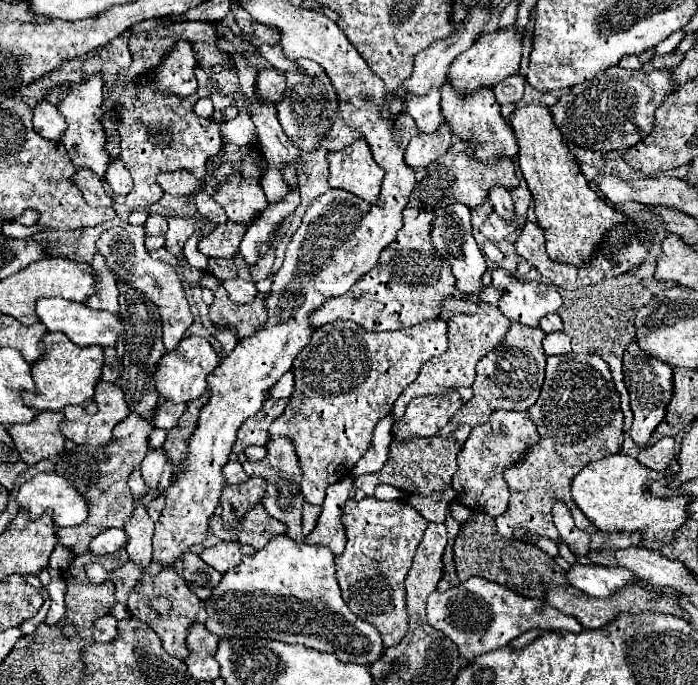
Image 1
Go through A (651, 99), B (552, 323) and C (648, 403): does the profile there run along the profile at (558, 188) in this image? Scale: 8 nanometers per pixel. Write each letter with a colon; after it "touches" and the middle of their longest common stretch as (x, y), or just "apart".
A: touches (555, 126)
B: apart
C: apart

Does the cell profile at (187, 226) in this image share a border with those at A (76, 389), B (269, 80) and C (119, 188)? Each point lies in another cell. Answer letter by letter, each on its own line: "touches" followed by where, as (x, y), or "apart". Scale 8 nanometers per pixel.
A: apart
B: apart
C: apart

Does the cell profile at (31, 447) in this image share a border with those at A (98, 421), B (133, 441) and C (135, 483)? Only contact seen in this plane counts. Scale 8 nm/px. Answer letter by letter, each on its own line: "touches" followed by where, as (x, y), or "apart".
A: touches (60, 423)
B: touches (60, 453)
C: apart

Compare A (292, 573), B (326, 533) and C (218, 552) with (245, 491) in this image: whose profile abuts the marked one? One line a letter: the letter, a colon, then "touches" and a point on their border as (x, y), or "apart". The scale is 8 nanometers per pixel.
A: apart
B: apart
C: apart

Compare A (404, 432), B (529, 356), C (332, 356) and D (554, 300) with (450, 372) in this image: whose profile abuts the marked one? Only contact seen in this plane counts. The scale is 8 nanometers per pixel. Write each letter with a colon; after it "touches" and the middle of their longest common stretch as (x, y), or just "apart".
A: touches (423, 395)
B: touches (489, 351)
C: touches (422, 365)
D: touches (503, 314)

